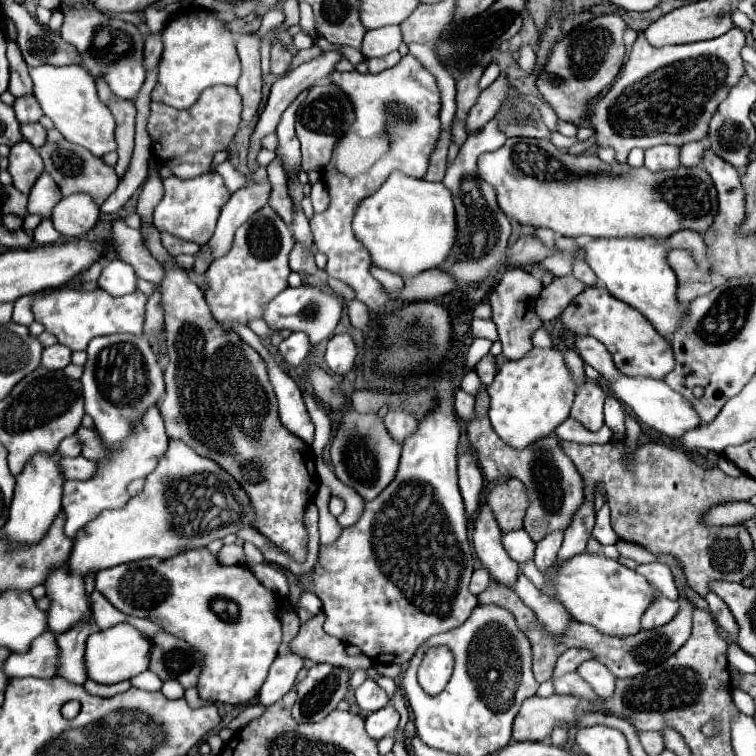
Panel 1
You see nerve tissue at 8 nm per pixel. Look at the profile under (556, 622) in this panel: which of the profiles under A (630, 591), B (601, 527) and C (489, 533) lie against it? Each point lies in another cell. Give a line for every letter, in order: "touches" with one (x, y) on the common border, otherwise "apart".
A: touches (561, 604)
B: apart
C: touches (516, 579)

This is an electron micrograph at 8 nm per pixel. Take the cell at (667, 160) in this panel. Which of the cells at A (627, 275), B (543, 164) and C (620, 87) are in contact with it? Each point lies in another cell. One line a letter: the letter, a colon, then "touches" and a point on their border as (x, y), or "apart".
A: apart
B: touches (660, 170)
C: touches (663, 143)

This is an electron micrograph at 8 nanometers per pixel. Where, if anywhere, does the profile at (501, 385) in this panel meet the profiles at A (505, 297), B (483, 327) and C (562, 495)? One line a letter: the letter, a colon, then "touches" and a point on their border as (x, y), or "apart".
A: touches (522, 357)
B: apart
C: touches (499, 436)

